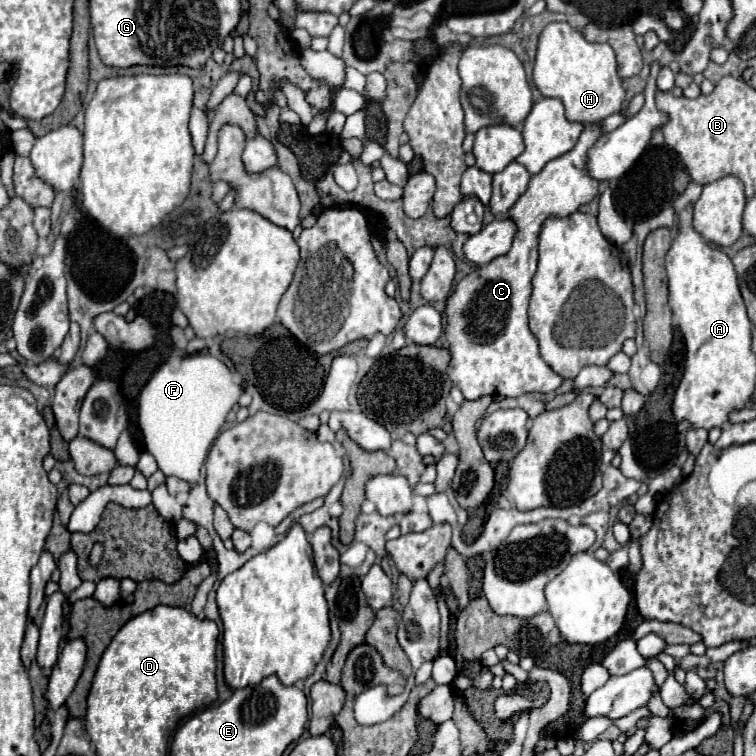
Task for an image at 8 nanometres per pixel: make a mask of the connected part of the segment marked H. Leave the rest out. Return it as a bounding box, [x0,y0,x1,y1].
[534,22,624,124]

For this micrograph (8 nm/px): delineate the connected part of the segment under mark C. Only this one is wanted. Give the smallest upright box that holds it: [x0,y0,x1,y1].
[446,126,600,400]

